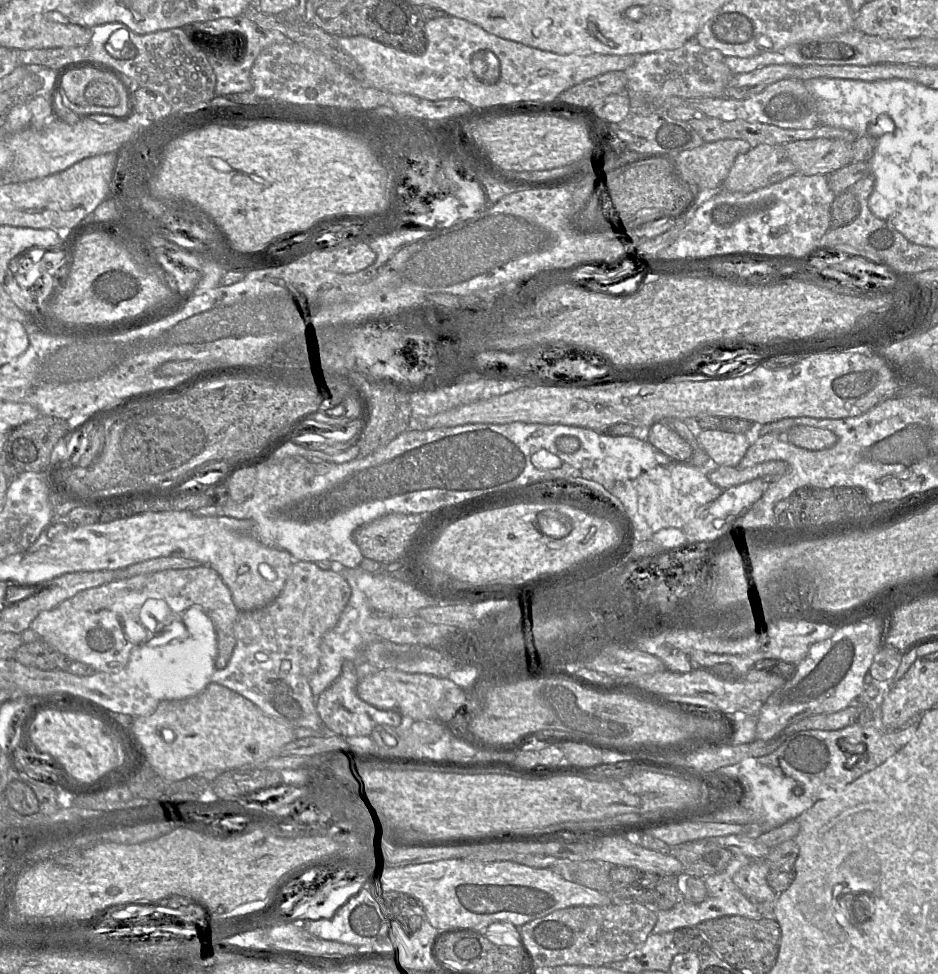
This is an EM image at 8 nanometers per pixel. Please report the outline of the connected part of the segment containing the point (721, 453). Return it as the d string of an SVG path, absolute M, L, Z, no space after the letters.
M703 429L698 435L698 442L717 465L736 467L750 446L750 435Z

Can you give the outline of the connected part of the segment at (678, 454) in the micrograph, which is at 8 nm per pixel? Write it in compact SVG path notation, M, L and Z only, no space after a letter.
M656 422L649 428L648 442L680 463L689 463L693 454L689 443L661 422Z

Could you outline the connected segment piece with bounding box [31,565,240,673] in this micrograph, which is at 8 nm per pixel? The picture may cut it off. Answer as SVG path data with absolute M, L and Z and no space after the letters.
M207 565L115 579L83 590L54 609L41 612L31 627L69 659L91 665L97 672L115 673L126 667L136 644L145 643L147 635L155 637L162 628L176 627L190 608L202 610L213 621L218 639L215 666L224 668L236 645L233 628L240 611L221 576Z

